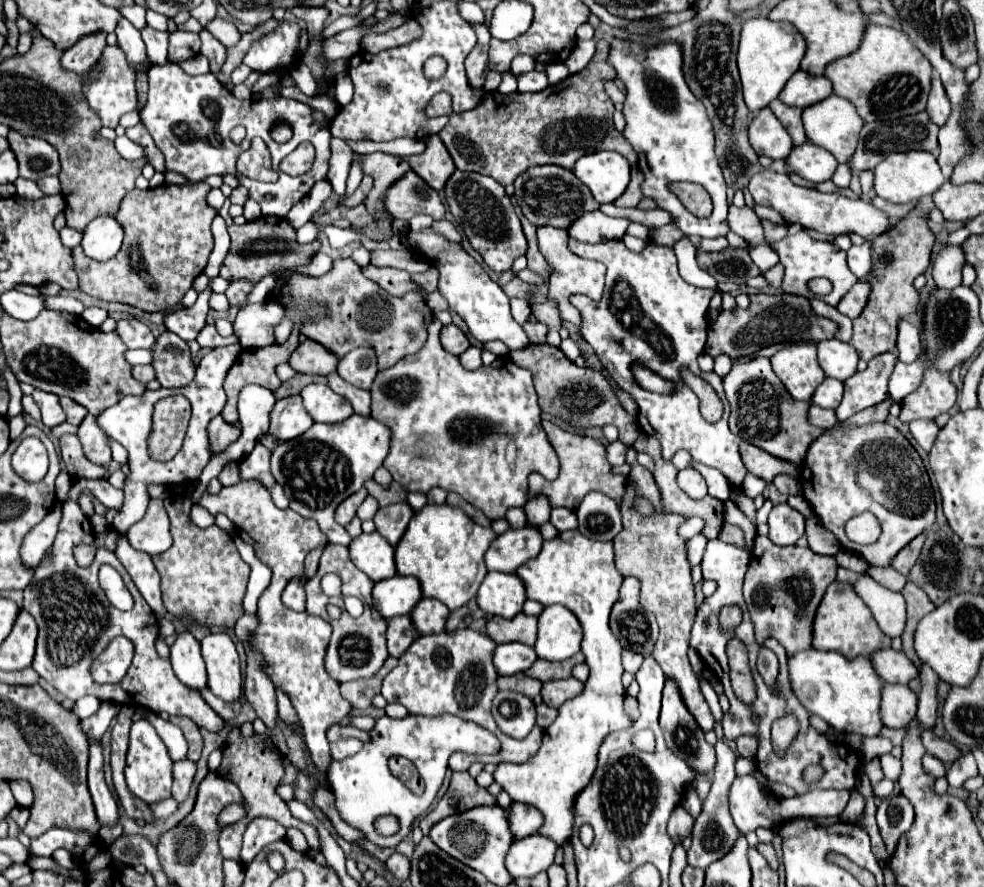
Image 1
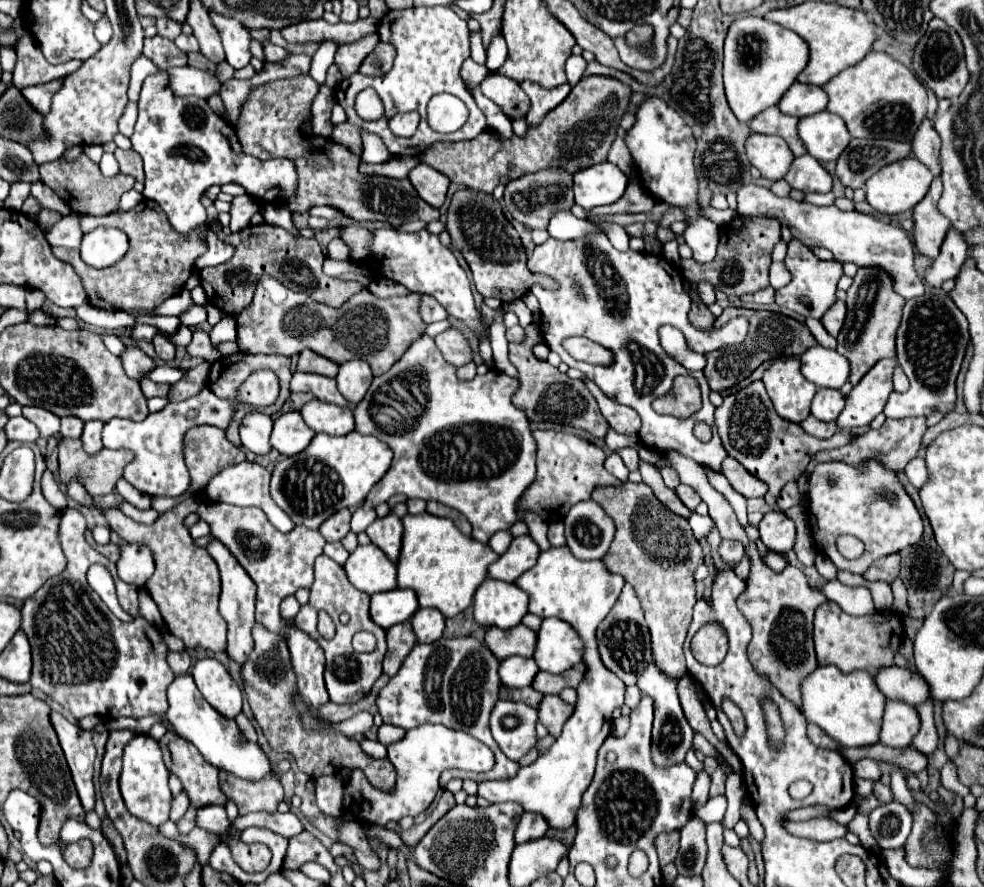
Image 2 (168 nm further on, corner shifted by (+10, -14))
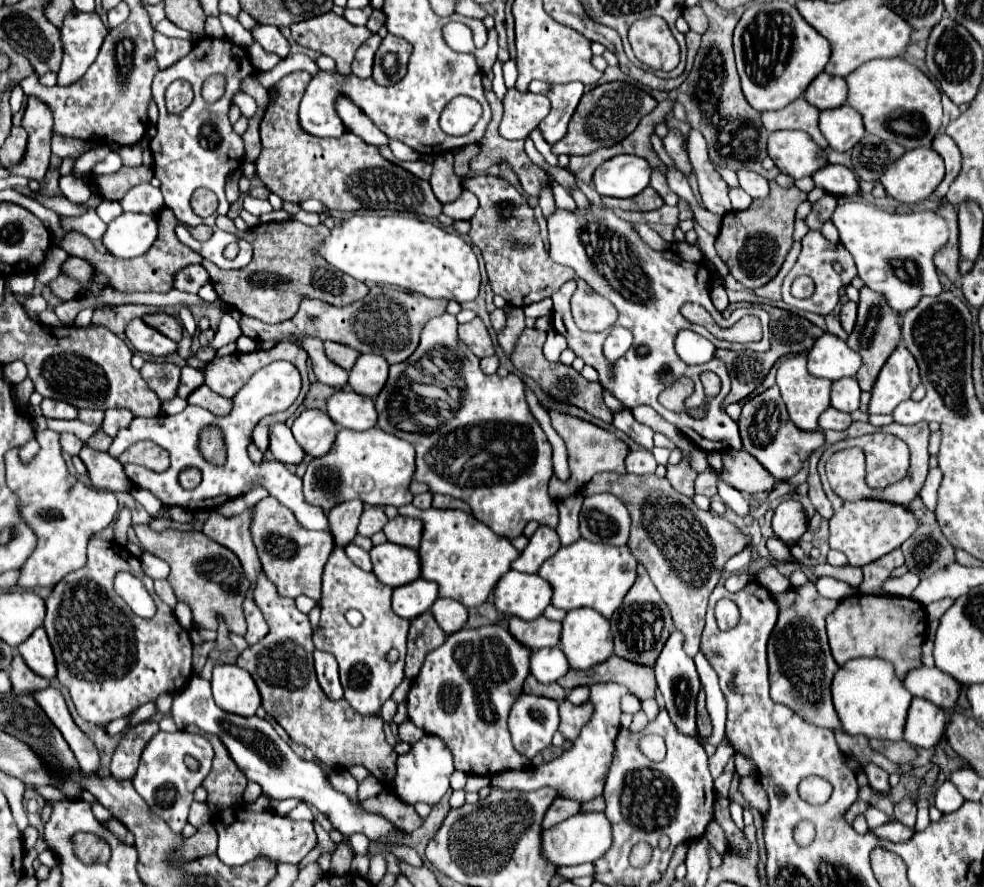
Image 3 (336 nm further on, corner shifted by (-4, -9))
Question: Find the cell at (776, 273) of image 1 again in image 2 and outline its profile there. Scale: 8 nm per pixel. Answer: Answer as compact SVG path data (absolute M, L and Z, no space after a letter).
M772 262L772 266L770 266L770 286L778 290L778 288L786 286L788 282L790 282L790 272L786 270L784 262Z

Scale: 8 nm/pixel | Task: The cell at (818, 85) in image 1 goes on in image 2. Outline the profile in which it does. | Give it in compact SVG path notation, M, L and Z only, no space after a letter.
M794 82L780 100L778 108L790 116L804 118L826 110L826 104L828 104L828 94L820 86Z

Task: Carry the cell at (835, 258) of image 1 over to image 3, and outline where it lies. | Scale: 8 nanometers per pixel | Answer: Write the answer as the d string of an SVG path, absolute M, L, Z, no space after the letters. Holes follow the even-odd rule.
M808 231L808 235L802 239L802 251L800 251L800 257L796 261L796 265L792 267L792 271L786 275L784 279L784 287L782 287L782 295L784 295L784 301L792 307L798 307L798 309L804 309L804 311L812 311L812 313L818 313L818 315L828 315L834 311L834 307L838 305L840 301L840 289L844 285L848 285L852 279L856 277L856 265L854 265L854 259L852 255L848 255L848 251L842 247L842 245L832 245L828 243L820 231ZM832 263L840 263L842 265L842 271L836 273ZM800 275L808 275L812 277L812 281L816 283L816 293L810 297L810 299L794 299L790 295L790 285L796 277Z

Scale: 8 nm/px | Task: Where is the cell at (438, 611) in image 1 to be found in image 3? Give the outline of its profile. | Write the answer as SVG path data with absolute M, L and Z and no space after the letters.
M436 599L430 613L434 615L440 629L446 631L448 635L462 629L468 619L468 609L454 599Z

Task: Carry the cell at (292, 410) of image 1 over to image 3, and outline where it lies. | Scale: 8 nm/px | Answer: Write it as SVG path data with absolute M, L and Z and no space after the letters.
M304 409L292 423L292 435L310 457L320 457L330 451L336 435L336 425L320 409Z

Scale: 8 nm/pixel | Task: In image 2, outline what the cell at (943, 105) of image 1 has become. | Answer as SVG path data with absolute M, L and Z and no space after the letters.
M924 120L912 140L912 152L914 156L930 168L934 176L940 176L940 140L938 132L934 132L934 126L930 120Z

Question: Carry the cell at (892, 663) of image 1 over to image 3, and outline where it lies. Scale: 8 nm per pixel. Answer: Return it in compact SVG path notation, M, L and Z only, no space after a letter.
M918 667L912 669L906 679L904 687L914 695L922 699L930 699L934 705L942 709L954 709L960 683L952 679L948 673L938 671L936 667Z

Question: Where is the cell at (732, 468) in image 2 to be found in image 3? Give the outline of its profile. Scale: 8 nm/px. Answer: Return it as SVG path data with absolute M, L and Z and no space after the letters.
M744 449L724 451L722 461L724 461L722 479L728 485L736 487L738 491L744 491L748 495L758 495L772 491L776 485L776 479Z

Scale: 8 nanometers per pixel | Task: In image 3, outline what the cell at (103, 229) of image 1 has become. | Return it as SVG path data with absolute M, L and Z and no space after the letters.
M122 213L112 223L102 237L108 253L120 259L132 259L150 249L158 235L158 219L154 215Z

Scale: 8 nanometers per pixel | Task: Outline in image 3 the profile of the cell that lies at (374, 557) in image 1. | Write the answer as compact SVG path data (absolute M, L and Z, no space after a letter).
M394 543L374 545L370 551L372 573L388 587L400 587L412 583L420 577L420 559L418 551L408 547L398 547Z

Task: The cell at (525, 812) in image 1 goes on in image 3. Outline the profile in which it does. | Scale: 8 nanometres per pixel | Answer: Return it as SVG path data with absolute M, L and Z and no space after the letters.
M558 797L558 799L548 807L548 811L546 811L546 815L544 815L544 821L542 821L542 829L550 829L550 827L554 827L554 825L566 821L568 817L576 815L578 811L580 811L580 805L578 805L576 801Z

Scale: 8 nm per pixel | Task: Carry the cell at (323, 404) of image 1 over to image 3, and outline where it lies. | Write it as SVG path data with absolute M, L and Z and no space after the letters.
M340 389L328 399L328 415L338 427L354 431L366 431L376 425L374 401L350 389Z

